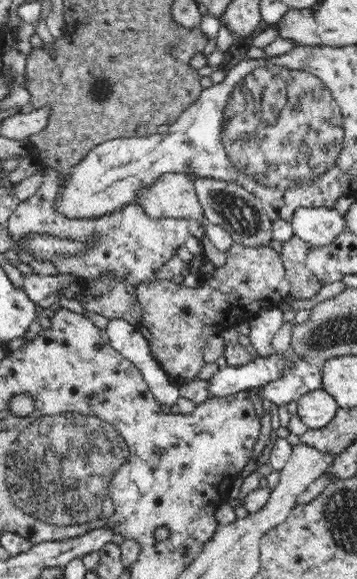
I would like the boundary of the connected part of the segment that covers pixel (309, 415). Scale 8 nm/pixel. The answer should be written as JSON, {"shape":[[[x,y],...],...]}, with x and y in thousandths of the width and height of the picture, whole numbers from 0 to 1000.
{"shape":[[[880,674],[835,691],[835,718],[868,743],[896,743],[919,736],[947,708],[952,701],[941,687],[924,684],[913,674]]]}

